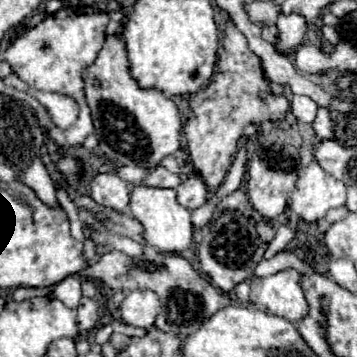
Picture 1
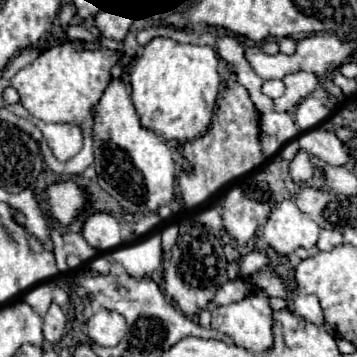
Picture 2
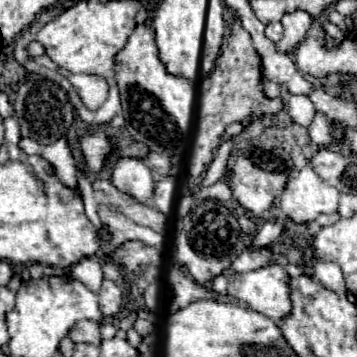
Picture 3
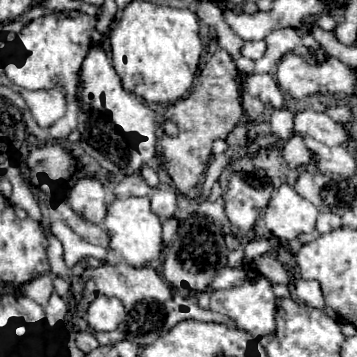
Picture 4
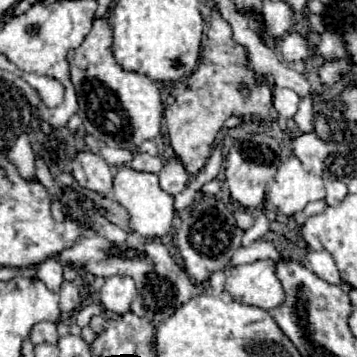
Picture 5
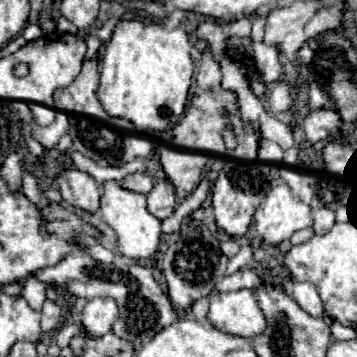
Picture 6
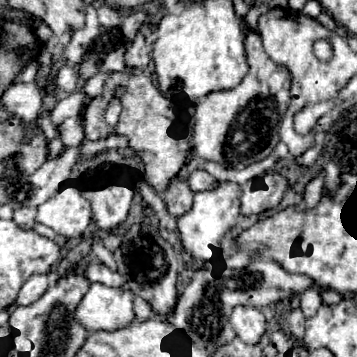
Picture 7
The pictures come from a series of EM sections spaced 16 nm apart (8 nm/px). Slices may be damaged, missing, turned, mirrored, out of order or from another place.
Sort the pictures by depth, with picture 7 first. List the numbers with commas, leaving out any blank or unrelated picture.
7, 6, 5, 1, 3, 2, 4

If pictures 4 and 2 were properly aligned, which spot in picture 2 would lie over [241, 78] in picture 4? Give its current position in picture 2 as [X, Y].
[258, 116]

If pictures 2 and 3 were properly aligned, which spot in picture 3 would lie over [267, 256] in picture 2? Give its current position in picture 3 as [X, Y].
[285, 225]

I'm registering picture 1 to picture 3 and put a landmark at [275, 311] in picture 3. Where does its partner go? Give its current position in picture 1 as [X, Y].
[293, 313]

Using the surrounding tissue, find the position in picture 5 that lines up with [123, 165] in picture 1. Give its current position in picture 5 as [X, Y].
[106, 146]

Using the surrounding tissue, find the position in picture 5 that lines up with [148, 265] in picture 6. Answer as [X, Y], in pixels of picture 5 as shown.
[163, 241]

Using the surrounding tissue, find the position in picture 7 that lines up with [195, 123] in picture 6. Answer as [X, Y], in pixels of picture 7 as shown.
[147, 98]

